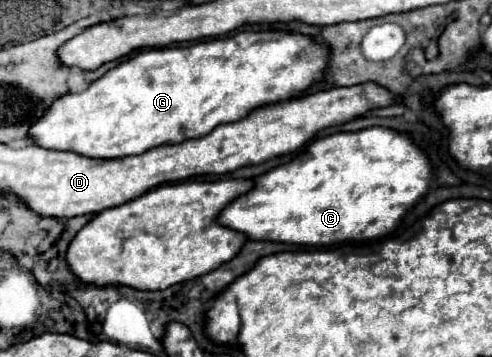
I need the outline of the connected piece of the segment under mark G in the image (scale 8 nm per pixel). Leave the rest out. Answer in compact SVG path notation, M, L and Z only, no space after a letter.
M243 31L231 39L215 39L189 47L147 49L107 71L85 91L57 97L57 101L53 101L53 105L29 127L27 137L43 149L71 151L81 153L83 157L115 159L141 155L159 145L175 145L185 139L201 137L221 123L239 121L261 105L295 97L321 81L327 55L329 51L321 43L285 31Z

